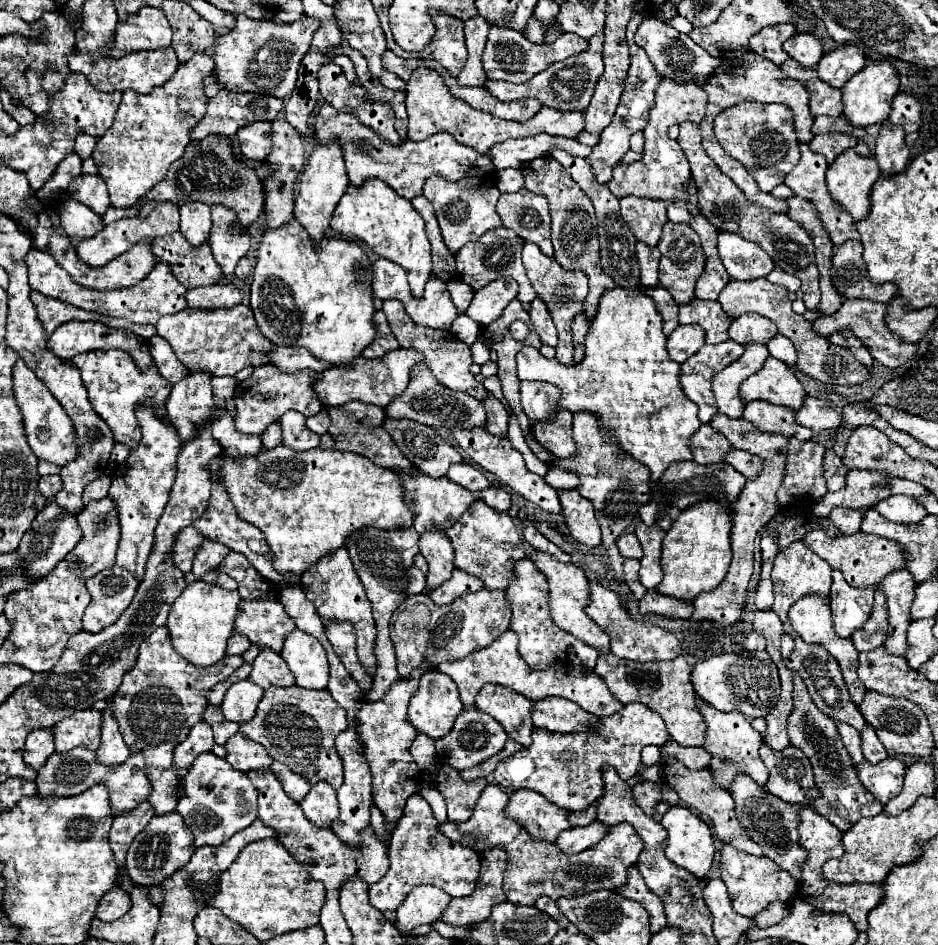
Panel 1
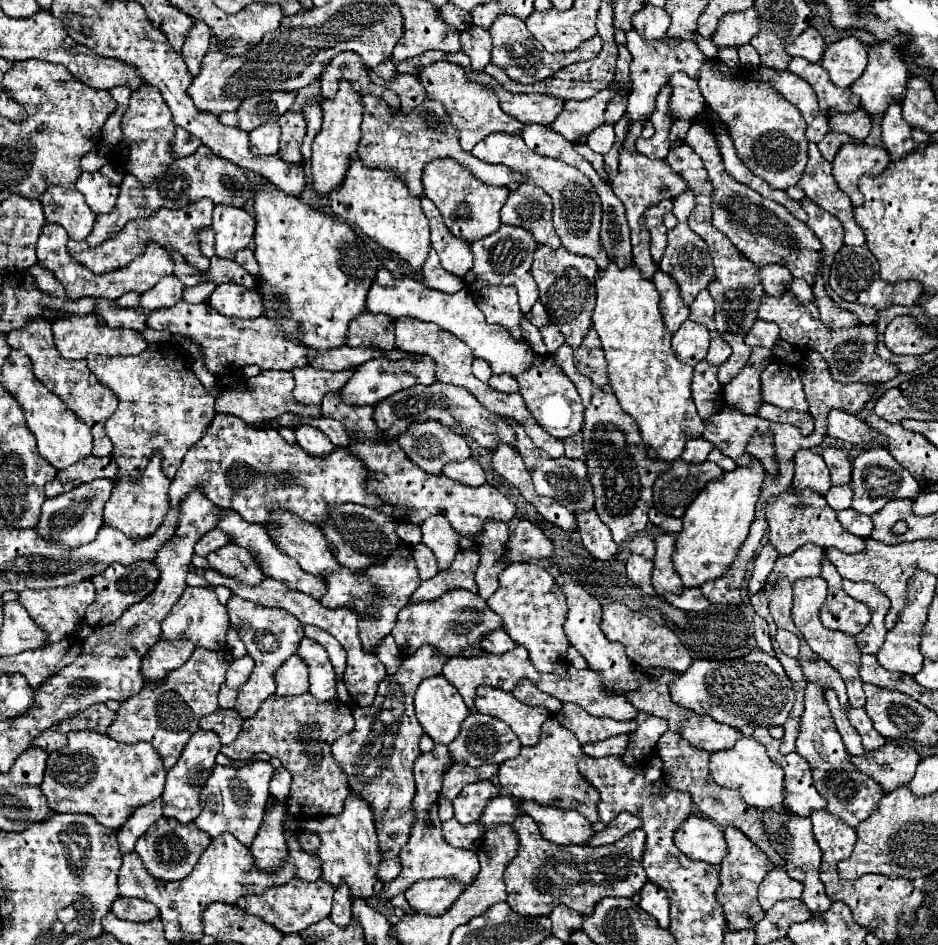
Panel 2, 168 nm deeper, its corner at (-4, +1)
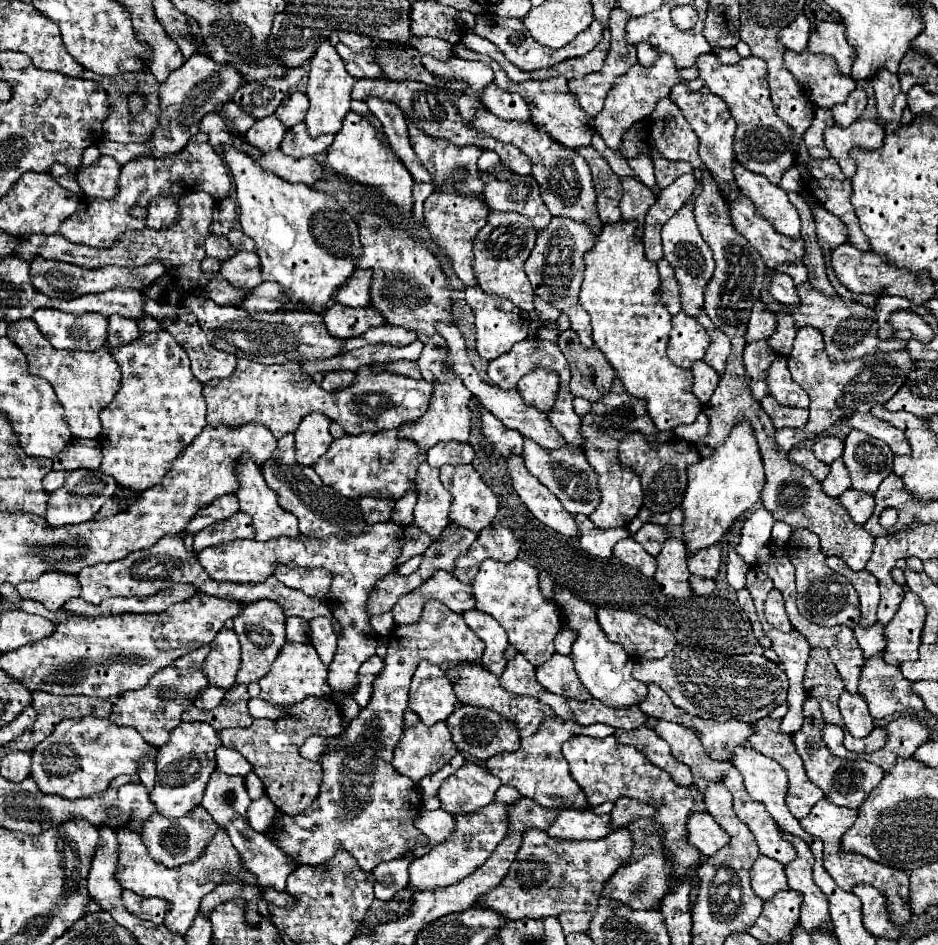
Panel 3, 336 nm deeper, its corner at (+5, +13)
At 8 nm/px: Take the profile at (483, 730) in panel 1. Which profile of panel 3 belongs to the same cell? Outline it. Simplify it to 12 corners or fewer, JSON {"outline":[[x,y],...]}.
{"outline":[[458,705],[448,729],[458,751],[490,759],[516,751],[516,727],[496,711]]}

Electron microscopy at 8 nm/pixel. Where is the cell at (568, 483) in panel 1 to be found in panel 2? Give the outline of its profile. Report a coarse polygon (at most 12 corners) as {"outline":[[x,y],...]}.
{"outline":[[525,429],[517,433],[535,491],[571,513],[591,511],[593,487],[583,459],[551,459]]}

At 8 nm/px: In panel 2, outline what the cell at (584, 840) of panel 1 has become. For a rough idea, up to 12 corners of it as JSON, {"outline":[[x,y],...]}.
{"outline":[[621,813],[591,839],[593,847],[611,845],[639,827],[641,819]]}

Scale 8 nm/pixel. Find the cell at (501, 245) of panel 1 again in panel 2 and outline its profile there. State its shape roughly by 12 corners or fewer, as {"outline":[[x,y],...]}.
{"outline":[[501,225],[471,243],[469,291],[513,285],[521,311],[539,301],[531,275],[539,243]]}

